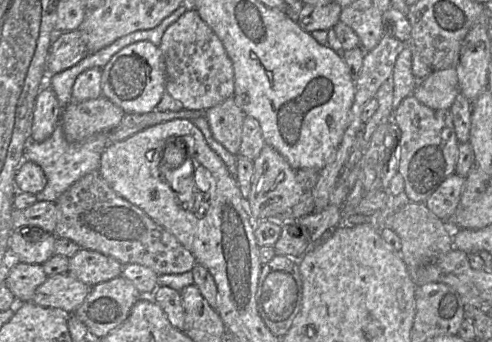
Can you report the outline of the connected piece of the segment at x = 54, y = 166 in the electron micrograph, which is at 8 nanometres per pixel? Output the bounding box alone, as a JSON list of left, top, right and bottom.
[23,123,109,201]

